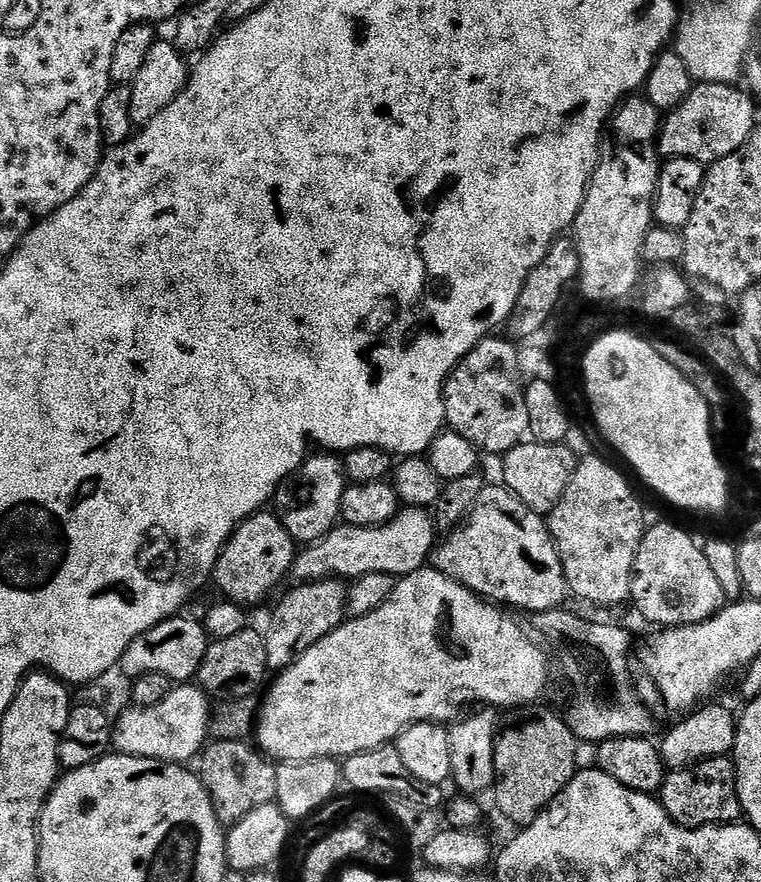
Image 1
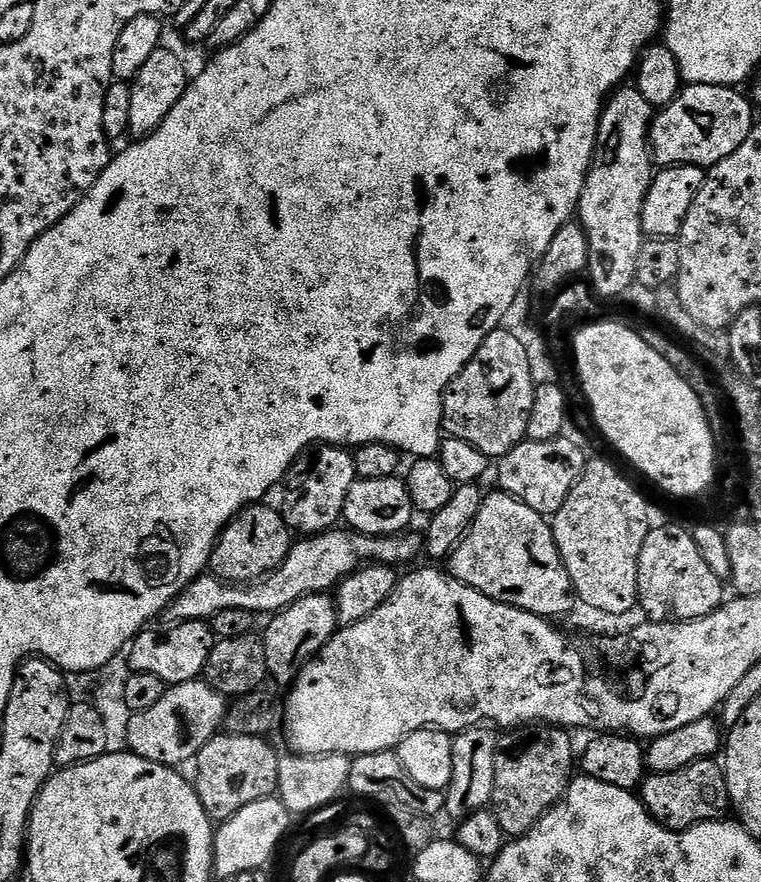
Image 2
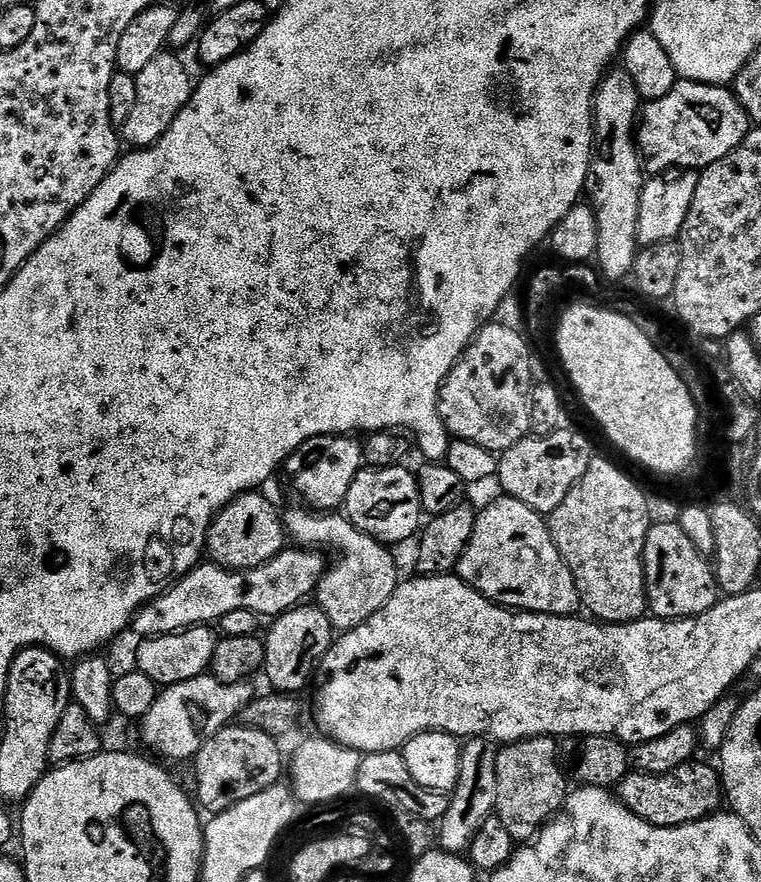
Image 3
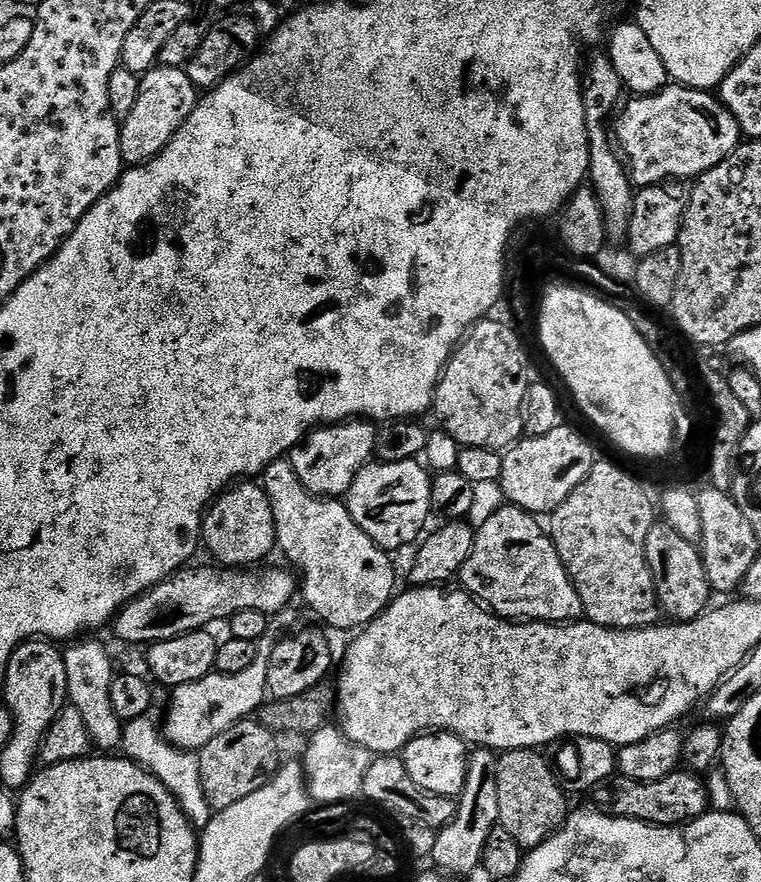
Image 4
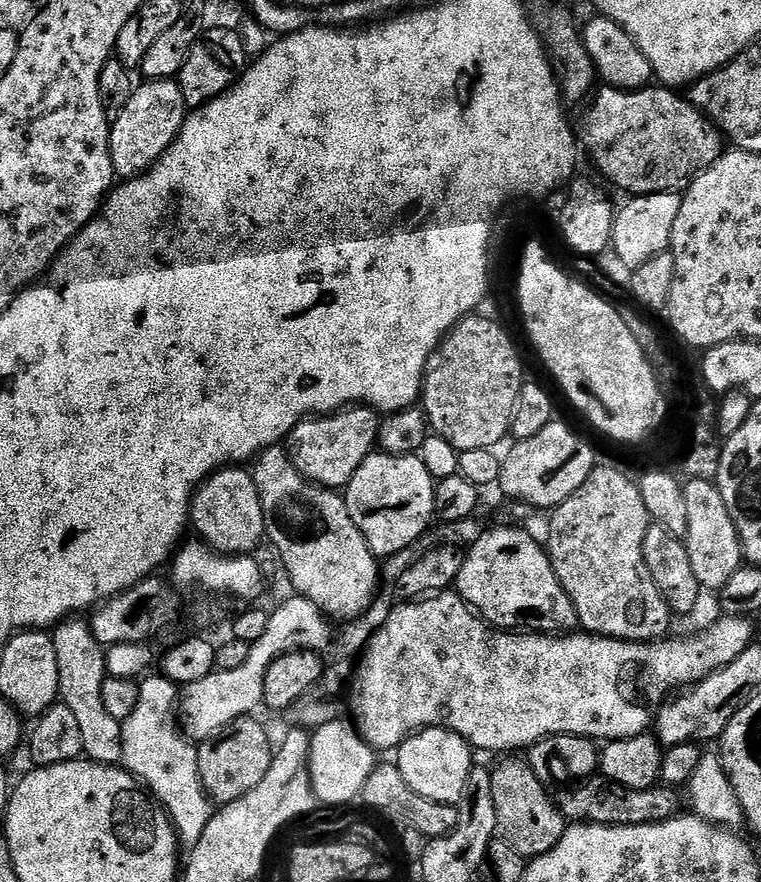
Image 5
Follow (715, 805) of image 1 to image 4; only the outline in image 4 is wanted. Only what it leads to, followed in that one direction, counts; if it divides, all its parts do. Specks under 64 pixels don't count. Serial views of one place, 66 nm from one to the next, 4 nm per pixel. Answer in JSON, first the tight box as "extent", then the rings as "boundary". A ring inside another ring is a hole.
{"extent":[594,770,709,828],"boundary":[[[687,770],[671,772],[666,778],[658,778],[658,782],[638,782],[616,774],[612,779],[604,780],[594,789],[595,807],[608,816],[621,816],[627,820],[637,820],[647,824],[656,824],[659,828],[674,828],[677,824],[688,824],[709,811],[708,785],[697,773]]]}

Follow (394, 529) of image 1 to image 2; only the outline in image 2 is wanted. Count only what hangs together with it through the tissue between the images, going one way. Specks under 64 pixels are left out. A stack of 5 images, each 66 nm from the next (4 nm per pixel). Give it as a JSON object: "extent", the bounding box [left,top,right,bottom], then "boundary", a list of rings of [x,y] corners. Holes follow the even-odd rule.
{"extent":[166,530,422,624],"boundary":[[[351,530],[340,531],[319,532],[317,536],[297,539],[278,568],[251,584],[229,584],[211,574],[199,576],[172,599],[166,609],[167,619],[174,624],[187,620],[211,621],[212,616],[222,614],[222,610],[275,614],[298,602],[298,598],[331,593],[361,566],[399,566],[422,552],[421,537],[417,533],[415,536],[412,530],[394,536],[367,536]]]}

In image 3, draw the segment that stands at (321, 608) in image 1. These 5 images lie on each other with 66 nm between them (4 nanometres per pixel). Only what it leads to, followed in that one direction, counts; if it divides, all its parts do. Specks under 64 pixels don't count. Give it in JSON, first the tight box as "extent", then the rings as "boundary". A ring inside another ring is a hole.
{"extent":[263,606,334,694],"boundary":[[[297,606],[289,608],[281,616],[275,617],[268,628],[268,636],[263,637],[264,642],[264,666],[263,675],[268,675],[268,680],[273,684],[275,691],[280,694],[300,694],[308,683],[313,683],[314,673],[319,669],[320,661],[327,654],[334,643],[334,629],[332,624],[327,620],[326,614],[320,607]]]}

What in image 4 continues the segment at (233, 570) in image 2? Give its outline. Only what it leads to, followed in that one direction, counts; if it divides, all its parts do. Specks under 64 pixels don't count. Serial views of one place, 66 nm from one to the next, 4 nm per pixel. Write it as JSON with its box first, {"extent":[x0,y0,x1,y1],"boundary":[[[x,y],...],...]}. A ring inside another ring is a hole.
{"extent":[202,483,277,570],"boundary":[[[237,483],[235,486],[221,492],[212,501],[202,517],[202,544],[205,549],[208,547],[209,554],[217,560],[213,561],[228,570],[244,570],[249,566],[259,565],[261,562],[264,562],[259,562],[259,560],[266,559],[271,552],[274,552],[274,549],[277,547],[274,513],[271,510],[271,502],[268,501],[267,494],[259,483]]]}

